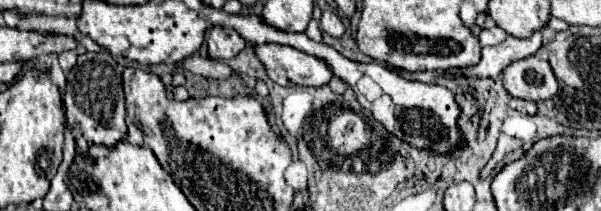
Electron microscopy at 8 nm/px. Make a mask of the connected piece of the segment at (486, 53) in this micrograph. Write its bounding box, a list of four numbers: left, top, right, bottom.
[443,32,543,78]

